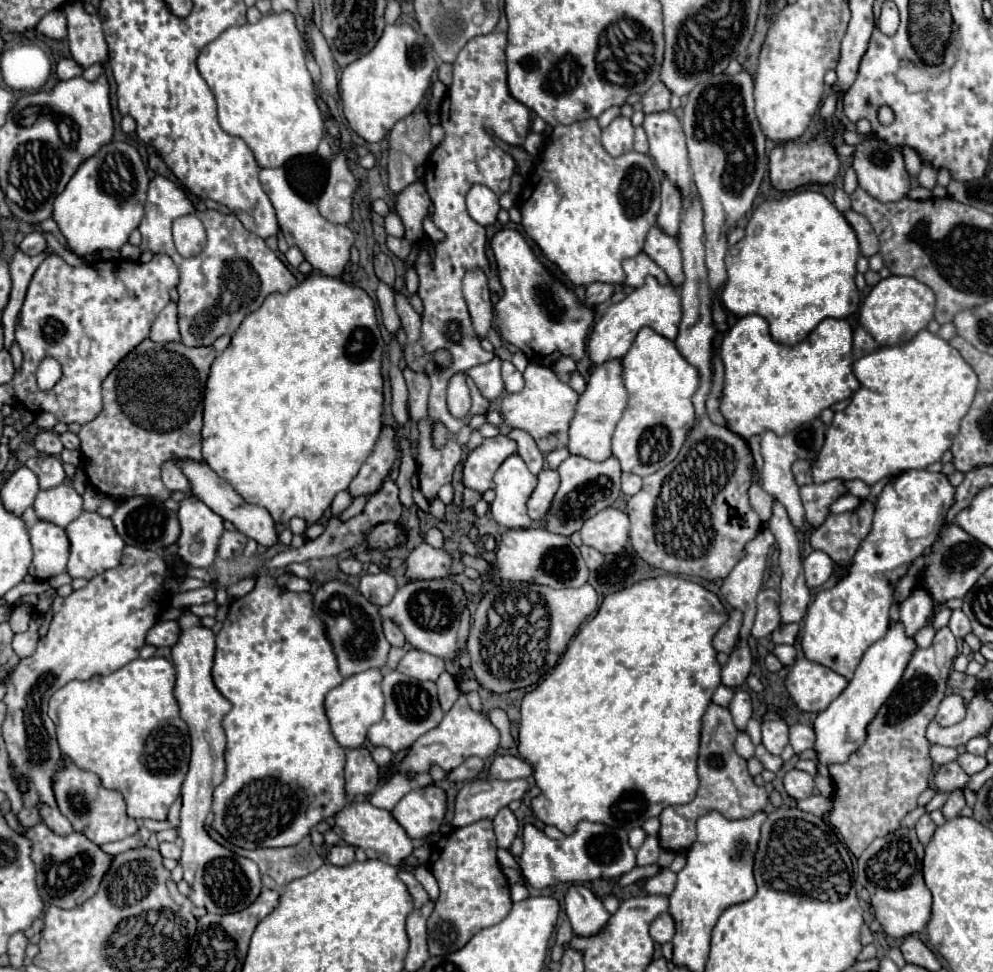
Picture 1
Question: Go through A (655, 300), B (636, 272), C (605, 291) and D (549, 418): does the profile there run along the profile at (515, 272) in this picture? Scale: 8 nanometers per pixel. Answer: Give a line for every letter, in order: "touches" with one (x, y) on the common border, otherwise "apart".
A: touches (589, 335)
B: apart
C: touches (588, 306)
D: touches (541, 364)

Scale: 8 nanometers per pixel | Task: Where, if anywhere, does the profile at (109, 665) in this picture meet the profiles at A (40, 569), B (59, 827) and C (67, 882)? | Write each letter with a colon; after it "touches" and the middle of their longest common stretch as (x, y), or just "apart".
A: apart
B: touches (38, 809)
C: touches (33, 826)

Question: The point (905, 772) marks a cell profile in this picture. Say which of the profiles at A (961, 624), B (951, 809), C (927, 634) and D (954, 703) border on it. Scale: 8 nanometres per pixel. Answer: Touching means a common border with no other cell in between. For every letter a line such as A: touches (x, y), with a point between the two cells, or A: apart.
A: touches (952, 633)
B: apart
C: touches (930, 643)
D: touches (938, 705)

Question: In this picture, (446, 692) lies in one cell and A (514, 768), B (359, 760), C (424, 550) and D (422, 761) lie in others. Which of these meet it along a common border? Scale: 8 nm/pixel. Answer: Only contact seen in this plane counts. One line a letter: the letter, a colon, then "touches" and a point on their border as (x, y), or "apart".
A: apart
B: apart
C: apart
D: touches (453, 704)

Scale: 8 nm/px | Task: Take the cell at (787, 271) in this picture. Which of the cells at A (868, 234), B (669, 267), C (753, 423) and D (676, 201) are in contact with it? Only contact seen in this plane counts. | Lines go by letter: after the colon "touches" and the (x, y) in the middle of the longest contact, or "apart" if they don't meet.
A: touches (854, 232)
B: apart
C: touches (781, 342)
D: apart

